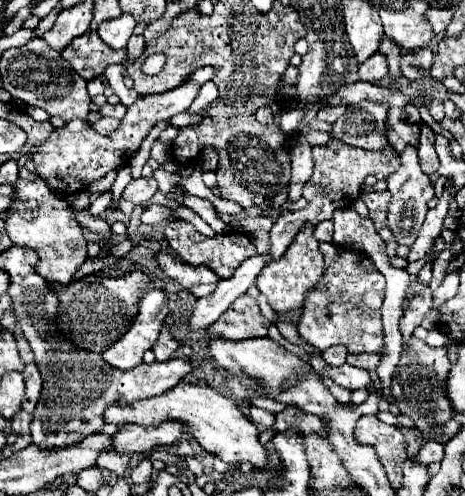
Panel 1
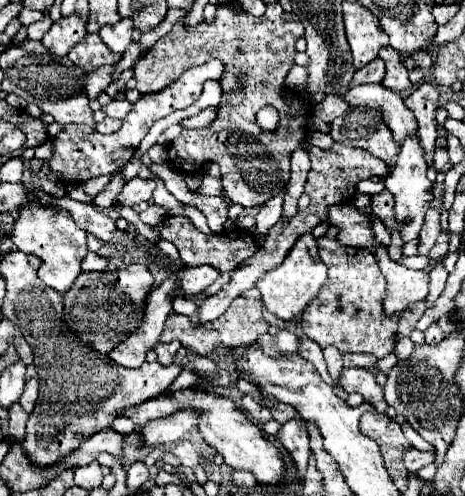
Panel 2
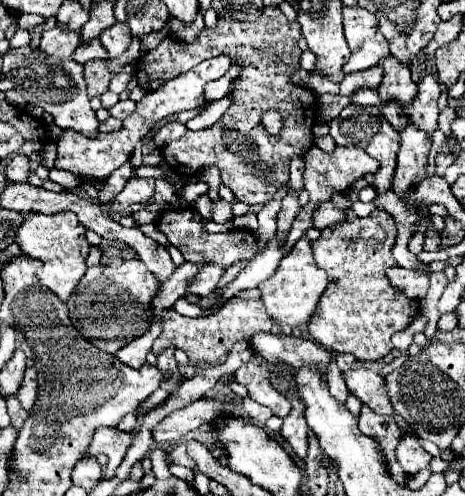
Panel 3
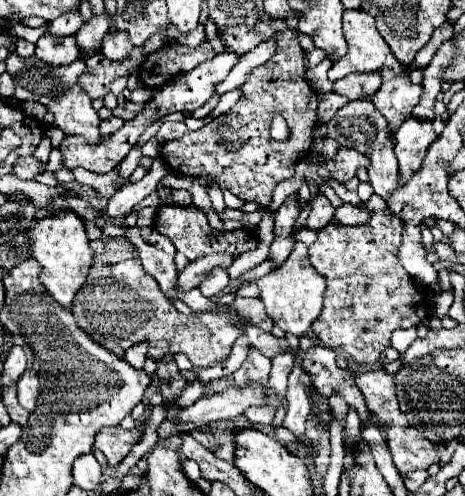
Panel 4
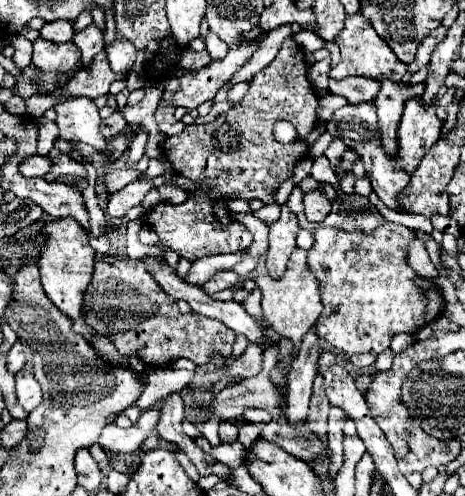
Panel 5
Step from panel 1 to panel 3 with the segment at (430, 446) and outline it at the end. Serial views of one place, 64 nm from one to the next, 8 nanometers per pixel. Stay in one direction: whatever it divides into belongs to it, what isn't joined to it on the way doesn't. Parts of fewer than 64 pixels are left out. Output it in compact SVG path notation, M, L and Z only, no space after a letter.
M404 434L400 440L400 448L396 450L398 462L404 468L406 474L416 474L422 468L428 468L432 456L424 452L418 444L418 438L414 434Z

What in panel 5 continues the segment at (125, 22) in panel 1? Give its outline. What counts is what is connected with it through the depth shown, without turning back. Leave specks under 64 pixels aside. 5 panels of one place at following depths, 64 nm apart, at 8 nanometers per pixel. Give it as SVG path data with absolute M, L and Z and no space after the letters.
M114 40L108 48L106 48L106 56L108 62L112 66L112 70L116 72L128 72L130 66L136 60L136 48L128 42L128 40Z

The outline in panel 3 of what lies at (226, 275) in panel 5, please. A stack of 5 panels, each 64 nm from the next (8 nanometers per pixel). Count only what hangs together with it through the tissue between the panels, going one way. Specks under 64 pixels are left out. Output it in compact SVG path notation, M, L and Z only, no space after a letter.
M216 264L202 266L200 272L188 284L186 294L196 294L196 296L210 296L210 294L214 294L216 284L218 284L222 274L224 274L224 268L220 268Z

